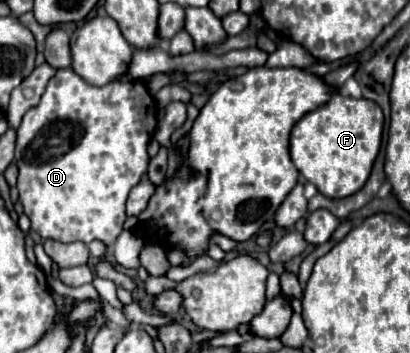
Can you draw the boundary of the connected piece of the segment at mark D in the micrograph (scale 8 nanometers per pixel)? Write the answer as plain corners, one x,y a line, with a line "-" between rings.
72,68
58,70
56,76
48,82
48,88
40,98
40,104
30,108
24,114
22,124
16,130
16,166
20,170
20,174
18,174
18,192
20,192
20,202
24,206
24,214
32,222
32,230
38,232
44,240
46,238
58,240
58,242
76,242
76,240
80,240
80,242
86,242
86,244
92,242
92,240
102,240
106,246
114,244
118,234
122,232
122,224
126,220
124,202
128,198
128,192
142,180
142,176
148,170
148,162
150,162
148,142
150,142
154,130
156,130
156,104
150,98
146,86
140,80
134,80
134,82
130,82
130,80
126,80
126,82
110,82
110,84
106,84
102,88
96,88
96,86
90,86
82,76
74,74

